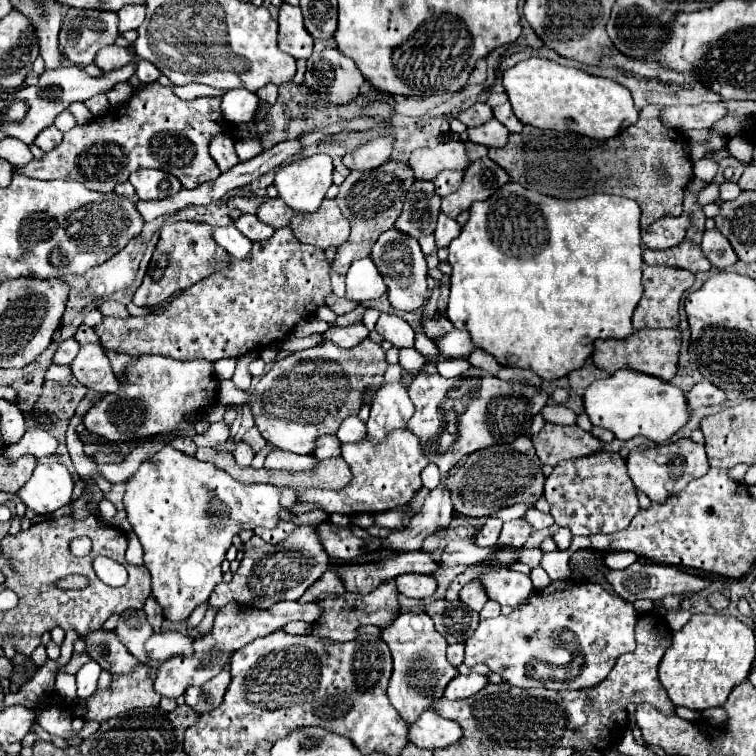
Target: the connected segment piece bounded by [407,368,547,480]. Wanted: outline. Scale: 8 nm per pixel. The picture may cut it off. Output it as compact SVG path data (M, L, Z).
M471 368L459 378L441 378L439 374L419 372L407 392L415 406L409 430L421 440L427 458L439 466L441 480L449 476L449 470L461 456L493 444L513 442L517 434L529 434L533 416L547 404L547 394L541 390L527 384L509 384L489 376L481 368Z

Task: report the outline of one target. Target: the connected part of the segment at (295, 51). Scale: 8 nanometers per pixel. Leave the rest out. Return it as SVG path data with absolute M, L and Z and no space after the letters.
M283 4L279 8L279 50L293 58L309 58L313 52L313 40L303 26L303 14L299 6Z

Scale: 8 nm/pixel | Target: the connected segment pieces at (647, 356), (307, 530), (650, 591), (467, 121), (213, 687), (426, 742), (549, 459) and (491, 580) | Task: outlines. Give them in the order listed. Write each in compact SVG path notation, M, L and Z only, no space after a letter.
M657 328L657 330L639 330L633 332L627 338L621 340L597 340L595 350L593 350L593 362L597 368L605 370L607 374L613 374L617 370L635 370L643 372L661 380L671 380L677 374L677 360L679 360L679 350L681 350L681 334L679 330L667 330L667 328Z
M303 524L295 528L295 534L281 544L267 544L259 536L253 536L245 542L245 556L229 584L221 582L215 586L209 604L215 608L223 608L229 602L239 602L243 606L267 608L283 600L299 600L303 592L321 578L321 574L329 568L329 556L315 534L317 524Z
M637 560L635 564L623 568L623 570L609 570L605 568L605 578L611 584L611 588L615 590L615 594L619 594L623 600L627 602L635 602L635 600L657 600L663 598L667 594L683 594L687 590L691 592L701 592L709 586L709 580L701 578L701 576L693 576L687 574L675 566L667 566L667 564L655 564L655 562L641 562Z
M477 102L477 104L473 104L469 110L461 112L457 118L459 118L467 128L475 128L475 126L481 126L481 124L489 122L489 120L493 118L493 110L491 110L487 104Z
M223 668L215 678L207 680L203 686L191 686L185 692L185 700L197 714L207 714L223 702L223 694L229 682L231 682L229 668Z
M429 710L423 712L413 726L409 726L409 742L419 748L447 748L459 742L459 736L463 736L463 730L457 726L457 722Z
M545 424L543 430L531 440L539 460L549 466L557 466L561 460L583 458L603 450L603 442L579 426Z
M505 566L491 568L479 574L479 580L489 600L495 600L501 606L515 608L533 592L533 584L529 576L515 572L511 568L505 568Z

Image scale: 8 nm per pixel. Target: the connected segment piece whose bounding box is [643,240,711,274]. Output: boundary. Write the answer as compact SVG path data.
M689 240L683 244L669 248L669 250L643 250L645 264L655 264L655 266L671 266L671 268L683 268L693 274L697 272L707 272L711 268L709 260L703 256L701 248Z

